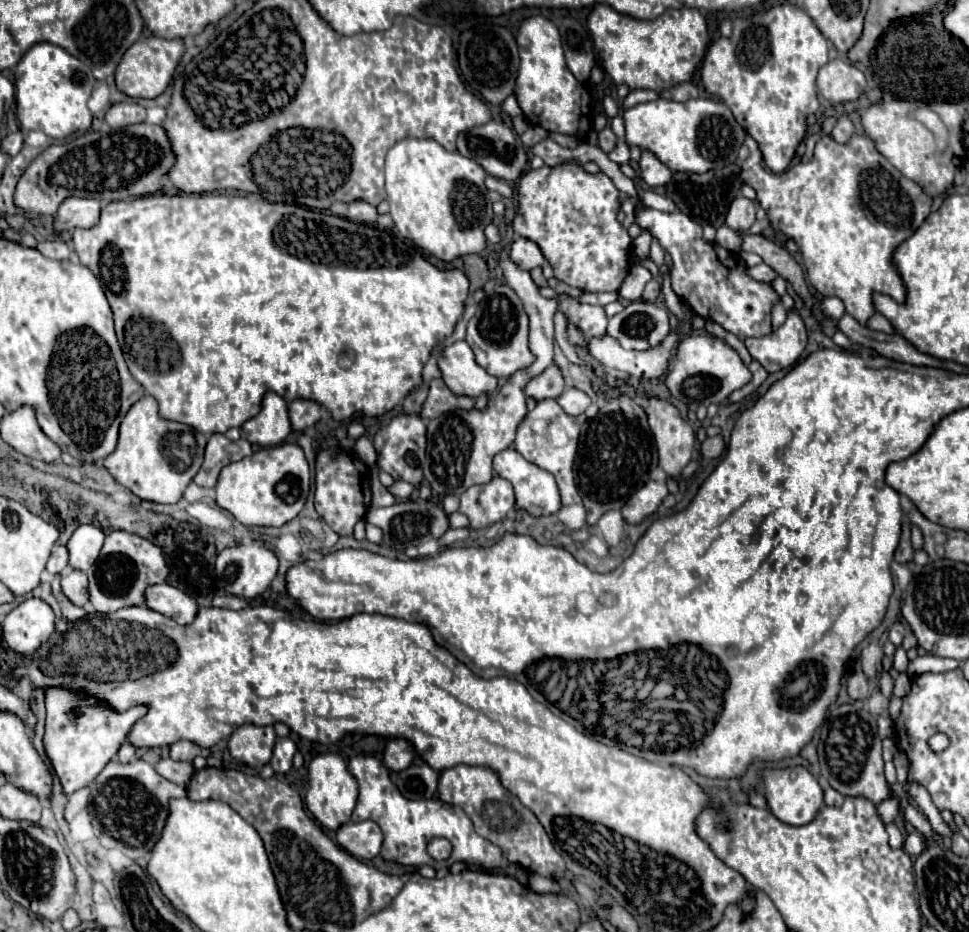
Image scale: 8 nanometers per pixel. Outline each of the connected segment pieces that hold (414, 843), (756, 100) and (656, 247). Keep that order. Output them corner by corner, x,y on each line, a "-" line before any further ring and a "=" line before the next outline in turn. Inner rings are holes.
355,756
349,760
349,772
359,784
359,798
353,810
353,822
373,820
383,830
385,842
381,856
385,860
395,860
405,866
423,866
433,864
433,858
427,854
427,842
431,838
447,838
453,846
453,862
469,862
483,866
485,870
497,870
501,866
501,850
489,840
481,838
473,830
473,822
457,806
443,804
441,800
407,800
397,786
391,782
387,768
375,756
=
793,4
773,6
767,12
759,12
747,18
733,20
733,34
729,38
721,38
711,44
701,68
701,82
707,92
721,98
723,104
733,112
735,120
743,126
743,130
753,136
763,152
763,162
775,174
781,174
791,164
799,142
807,132
807,116
817,112
817,72
827,62
827,40
813,24
813,20
=
653,238
653,244
651,244
651,260
659,266
659,270
661,270
661,274
665,272
665,262
663,262
663,254
665,254
665,250
661,248
661,244
659,244
659,240
657,238

